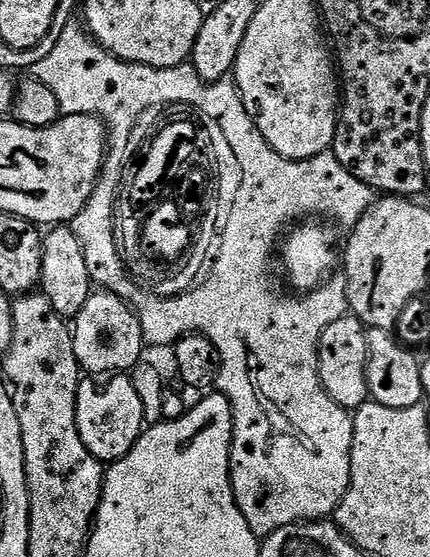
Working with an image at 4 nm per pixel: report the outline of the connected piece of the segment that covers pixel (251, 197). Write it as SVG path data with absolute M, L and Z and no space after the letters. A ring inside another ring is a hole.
M235 80L209 81L197 86L194 96L205 105L208 114L219 118L215 128L226 135L227 152L240 157L238 163L244 165L244 189L240 189L232 221L228 221L224 257L220 257L220 265L216 265L212 281L208 281L202 291L188 293L188 297L180 297L180 301L157 301L155 296L143 294L139 289L130 294L130 301L149 346L172 347L189 333L201 333L220 352L220 374L216 377L215 388L232 408L230 467L234 499L242 515L246 515L246 523L250 523L257 537L263 539L298 521L319 521L335 514L350 487L350 455L354 435L353 414L334 403L326 387L322 387L318 359L322 331L326 331L334 319L349 316L348 282L328 279L317 289L303 295L292 291L284 293L281 278L278 273L276 278L272 270L272 257L274 261L278 242L285 230L301 219L333 217L344 231L352 230L358 219L372 206L374 191L362 183L362 179L350 175L350 171L338 163L331 151L305 161L278 155L278 151L266 143L262 131L258 131L254 119L250 119Z

